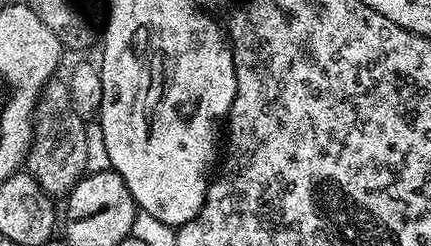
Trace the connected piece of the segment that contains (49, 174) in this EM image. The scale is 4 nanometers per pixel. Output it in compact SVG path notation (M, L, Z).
M51 80L43 88L34 106L33 134L30 151L26 153L25 169L38 181L40 188L51 199L69 195L86 169L86 128L84 118L73 107L73 96L65 81Z

